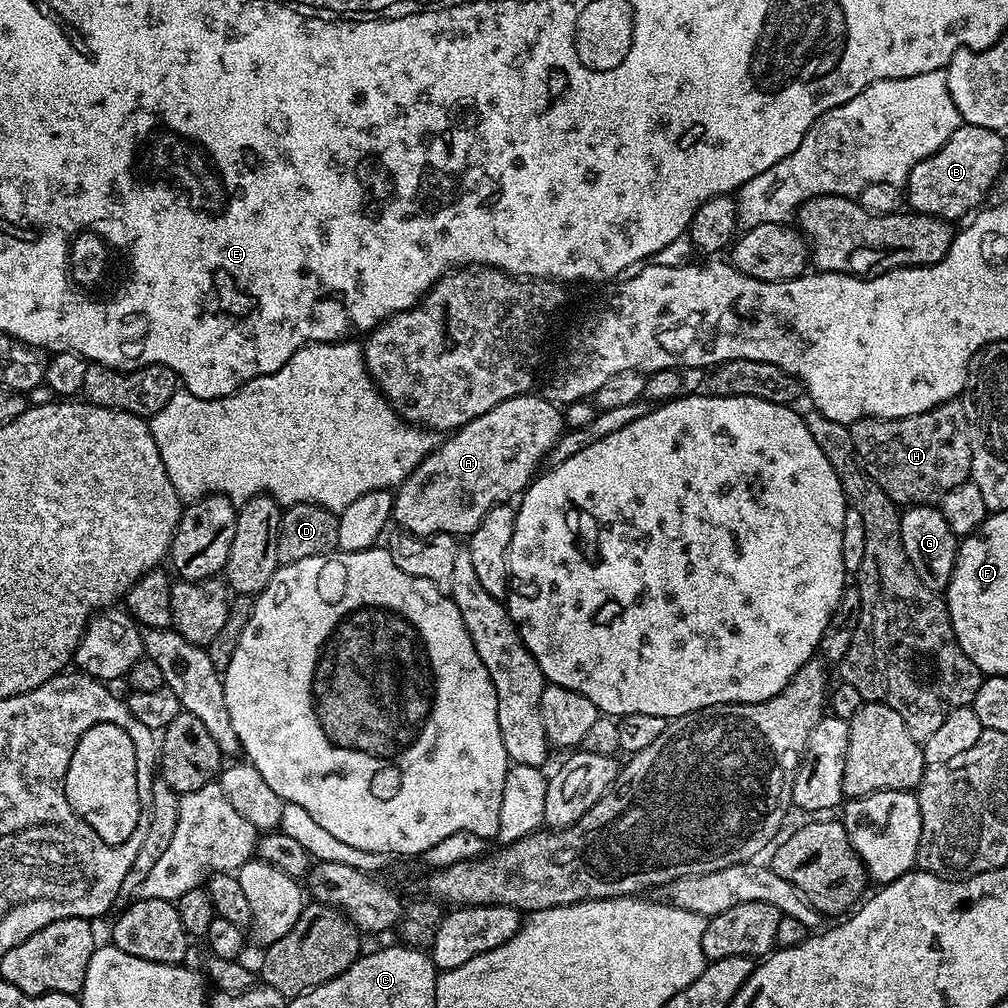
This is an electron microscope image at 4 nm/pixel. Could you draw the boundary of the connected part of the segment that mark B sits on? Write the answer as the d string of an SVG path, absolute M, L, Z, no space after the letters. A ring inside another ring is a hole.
M961 123L960 128L954 130L950 138L946 138L946 142L939 150L922 158L922 162L918 162L914 170L910 170L906 185L906 204L912 207L909 209L922 216L939 216L940 219L949 222L957 222L956 220L960 219L963 221L965 219L964 204L981 203L980 205L983 205L985 203L984 195L991 190L992 183L996 180L996 164L1004 160L1004 144L1006 144L1005 137L998 135L994 130Z

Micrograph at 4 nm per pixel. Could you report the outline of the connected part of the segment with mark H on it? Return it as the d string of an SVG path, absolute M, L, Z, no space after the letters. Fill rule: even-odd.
M959 399L947 400L946 403L934 406L922 414L910 414L906 418L867 416L856 420L850 427L856 459L864 468L864 473L874 482L878 482L878 486L882 486L884 493L898 506L939 505L941 498L950 490L954 490L954 486L971 477L970 438L964 406Z

